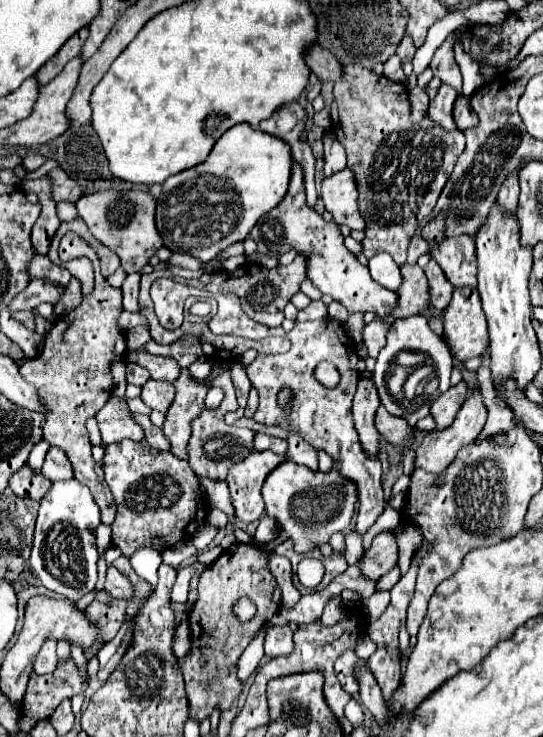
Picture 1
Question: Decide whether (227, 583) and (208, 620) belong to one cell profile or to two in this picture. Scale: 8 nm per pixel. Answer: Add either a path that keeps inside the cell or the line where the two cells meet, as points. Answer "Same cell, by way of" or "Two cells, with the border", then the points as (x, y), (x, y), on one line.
Same cell, by way of (216, 603)

